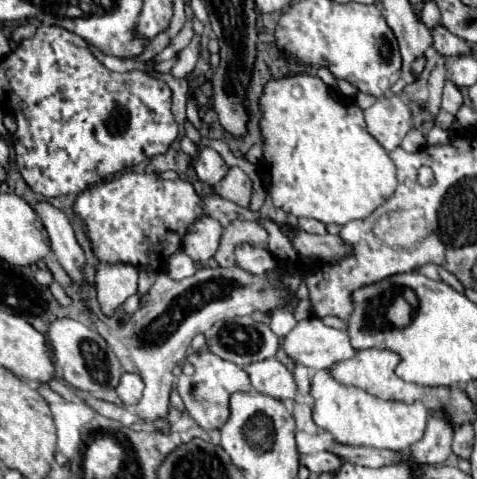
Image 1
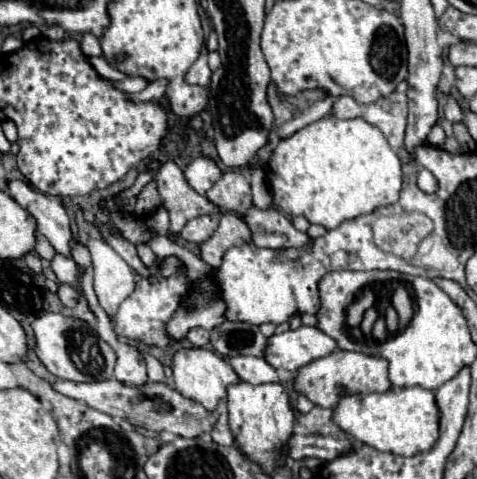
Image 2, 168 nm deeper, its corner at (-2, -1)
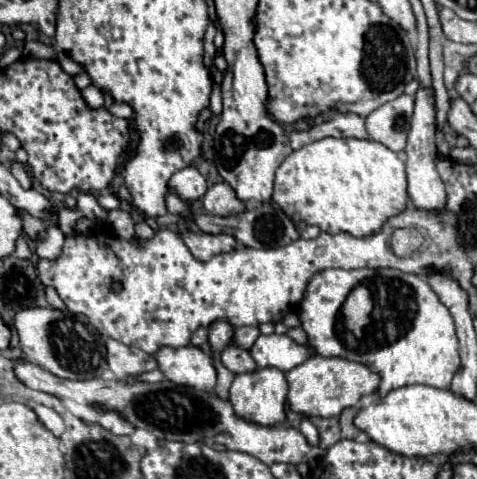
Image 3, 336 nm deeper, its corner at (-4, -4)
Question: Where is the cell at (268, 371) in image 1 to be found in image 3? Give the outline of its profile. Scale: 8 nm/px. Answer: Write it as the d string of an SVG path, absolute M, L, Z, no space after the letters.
M234 344L222 352L222 360L224 360L224 366L234 374L256 370L256 362L252 360L252 356L244 348L236 348Z

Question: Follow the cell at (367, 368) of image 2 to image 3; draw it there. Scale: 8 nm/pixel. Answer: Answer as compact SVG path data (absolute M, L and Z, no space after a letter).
M310 356L304 364L292 368L286 372L288 380L288 406L290 410L304 414L304 416L320 416L320 418L332 418L338 416L344 408L356 406L356 402L362 396L374 394L380 382L380 376L372 372L368 366L350 362L344 358L324 358L324 356Z

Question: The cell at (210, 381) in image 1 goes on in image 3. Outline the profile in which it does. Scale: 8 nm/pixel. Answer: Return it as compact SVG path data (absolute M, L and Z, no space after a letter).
M182 346L182 348L160 348L154 354L160 372L174 384L192 386L198 390L214 390L216 386L216 370L212 366L212 358L204 354L198 346Z

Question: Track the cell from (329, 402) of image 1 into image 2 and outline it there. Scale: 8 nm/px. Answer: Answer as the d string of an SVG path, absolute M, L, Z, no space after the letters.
M422 387L392 389L386 393L342 395L332 409L334 423L358 443L394 455L416 455L428 451L438 439L438 407L434 393Z

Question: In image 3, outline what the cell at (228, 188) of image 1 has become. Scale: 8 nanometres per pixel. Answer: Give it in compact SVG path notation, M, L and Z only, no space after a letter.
M218 182L208 188L206 196L202 198L202 206L212 216L234 216L244 212L244 202L240 202L234 190L226 182Z

